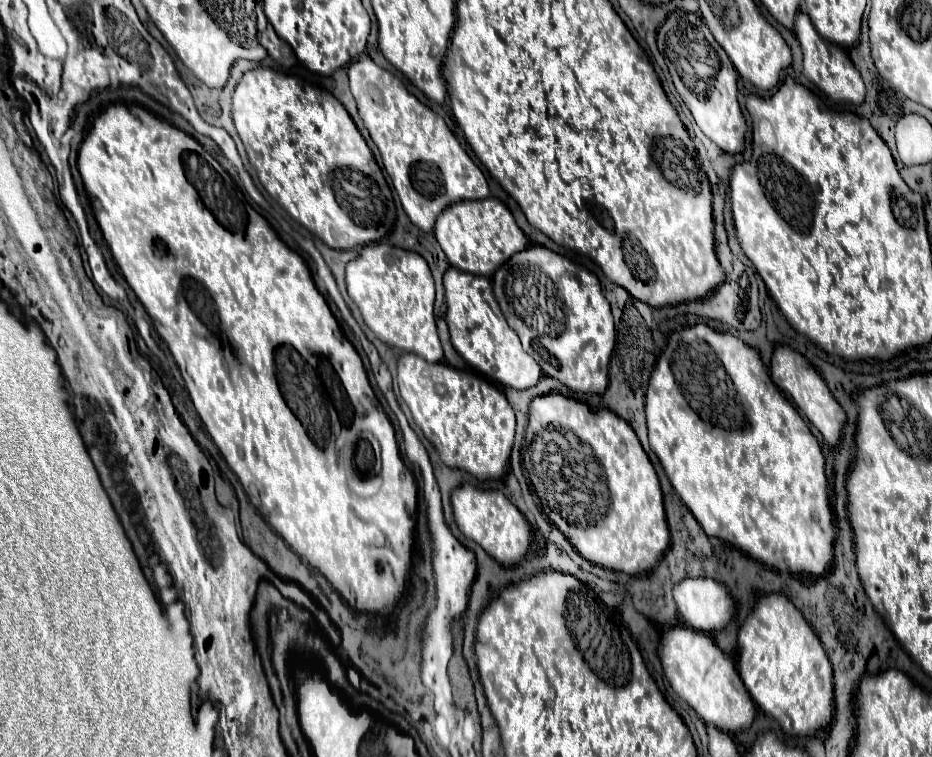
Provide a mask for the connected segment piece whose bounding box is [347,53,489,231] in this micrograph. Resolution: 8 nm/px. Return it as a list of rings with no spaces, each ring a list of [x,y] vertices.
[[[365,53],[349,63],[347,73],[359,115],[381,153],[383,167],[393,181],[403,211],[415,227],[433,231],[437,217],[449,205],[463,199],[485,199],[489,195],[481,169],[469,159],[445,121],[417,101],[417,97],[405,89],[401,79],[375,65]]]

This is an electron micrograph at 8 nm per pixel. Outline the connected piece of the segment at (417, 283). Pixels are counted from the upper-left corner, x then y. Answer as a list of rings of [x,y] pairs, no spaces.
[[[383,243],[365,245],[357,259],[347,263],[347,291],[357,303],[365,325],[383,343],[415,353],[429,363],[443,361],[443,349],[435,325],[435,285],[427,261],[399,247]]]

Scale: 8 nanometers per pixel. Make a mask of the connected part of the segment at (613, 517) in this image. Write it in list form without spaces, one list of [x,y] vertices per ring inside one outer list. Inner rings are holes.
[[[561,393],[535,397],[529,405],[529,425],[523,445],[523,467],[529,473],[537,505],[543,515],[573,543],[573,547],[591,563],[621,571],[627,575],[641,575],[649,571],[669,547],[669,527],[665,521],[663,493],[657,473],[643,451],[635,431],[609,409],[591,411]],[[551,433],[567,433],[567,475],[563,475],[563,453]]]

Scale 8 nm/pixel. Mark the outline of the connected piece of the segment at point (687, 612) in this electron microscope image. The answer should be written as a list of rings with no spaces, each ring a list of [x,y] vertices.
[[[687,577],[675,585],[673,593],[675,593],[675,601],[683,623],[695,631],[703,631],[703,633],[721,631],[727,627],[727,623],[737,611],[737,603],[731,597],[729,587],[711,577]]]

